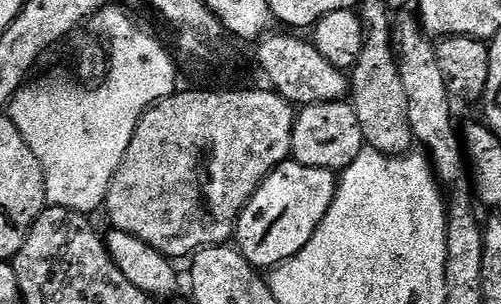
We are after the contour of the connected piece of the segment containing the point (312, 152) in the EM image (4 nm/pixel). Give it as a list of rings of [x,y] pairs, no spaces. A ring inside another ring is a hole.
[[[344,100],[304,106],[293,122],[292,160],[307,167],[344,171],[361,154],[365,140],[352,104]]]

